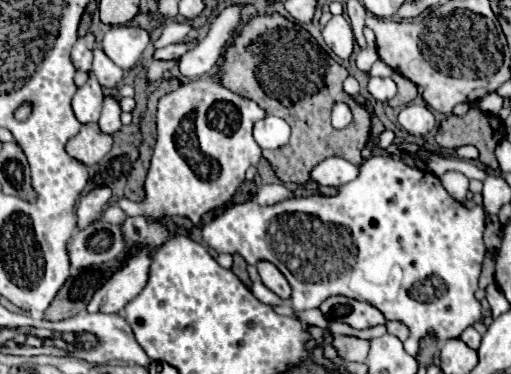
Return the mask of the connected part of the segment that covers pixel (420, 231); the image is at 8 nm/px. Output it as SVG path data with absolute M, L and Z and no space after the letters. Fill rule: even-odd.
M372 156L368 160L364 160L360 164L360 174L356 176L356 180L342 184L338 188L336 196L322 196L322 194L312 194L312 196L294 196L288 200L282 200L278 204L272 206L258 206L254 200L242 202L242 204L234 204L230 208L226 208L222 214L218 214L212 222L202 226L202 236L204 242L208 242L210 248L214 248L216 252L240 252L244 256L244 260L248 264L256 264L258 260L268 260L272 262L288 280L288 284L292 286L292 308L294 310L306 310L306 308L318 308L326 298L330 296L348 296L354 300L362 300L368 302L376 308L380 308L380 312L384 312L386 320L400 320L410 328L410 336L408 336L408 354L416 356L418 352L418 342L428 336L434 334L436 340L444 342L452 336L460 336L468 326L472 326L474 322L478 322L482 318L482 306L476 300L474 292L478 290L478 278L480 278L480 268L482 268L482 260L486 254L486 246L482 242L482 232L484 232L484 208L482 206L474 206L474 208L466 208L464 204L460 204L458 200L454 200L442 186L442 182L432 174L432 172L424 172L418 170L414 166L406 166L402 160L392 158L392 156ZM348 240L348 246L342 246L342 242Z

